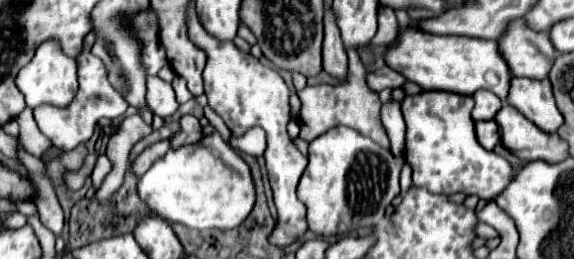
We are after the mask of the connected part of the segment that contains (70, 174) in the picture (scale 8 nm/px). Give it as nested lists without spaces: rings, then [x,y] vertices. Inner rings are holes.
[[[88,154],[81,170],[67,171],[63,174],[63,184],[65,184],[67,190],[77,192],[77,190],[81,190],[81,188],[85,186],[85,180],[87,180],[87,177],[91,175],[97,157],[96,154]]]

